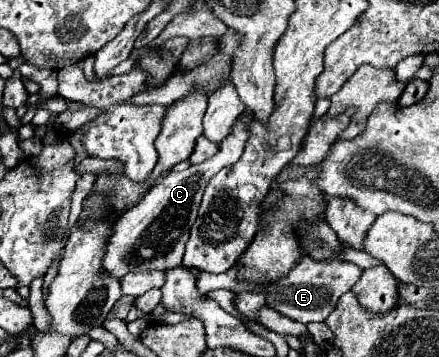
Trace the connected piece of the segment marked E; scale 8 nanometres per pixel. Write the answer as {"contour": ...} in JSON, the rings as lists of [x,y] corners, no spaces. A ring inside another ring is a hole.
{"contour":[[[306,256],[300,260],[288,274],[288,278],[282,278],[278,282],[270,282],[268,286],[268,306],[294,322],[310,324],[310,322],[324,322],[328,314],[336,308],[336,302],[342,294],[352,290],[356,280],[360,278],[362,268],[358,268],[352,262],[324,262],[314,260]]]}

